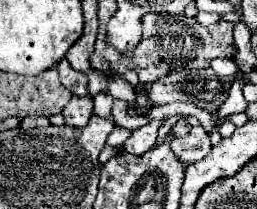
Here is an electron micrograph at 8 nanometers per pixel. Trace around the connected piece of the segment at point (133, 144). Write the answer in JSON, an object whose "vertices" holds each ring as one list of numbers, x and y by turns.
{"vertices":[[151,121,151,123,135,129,131,133,131,137,123,143,125,151,131,153,131,155,143,155,145,151,149,151,155,145,155,141,157,141,159,125,161,125,161,121]]}

